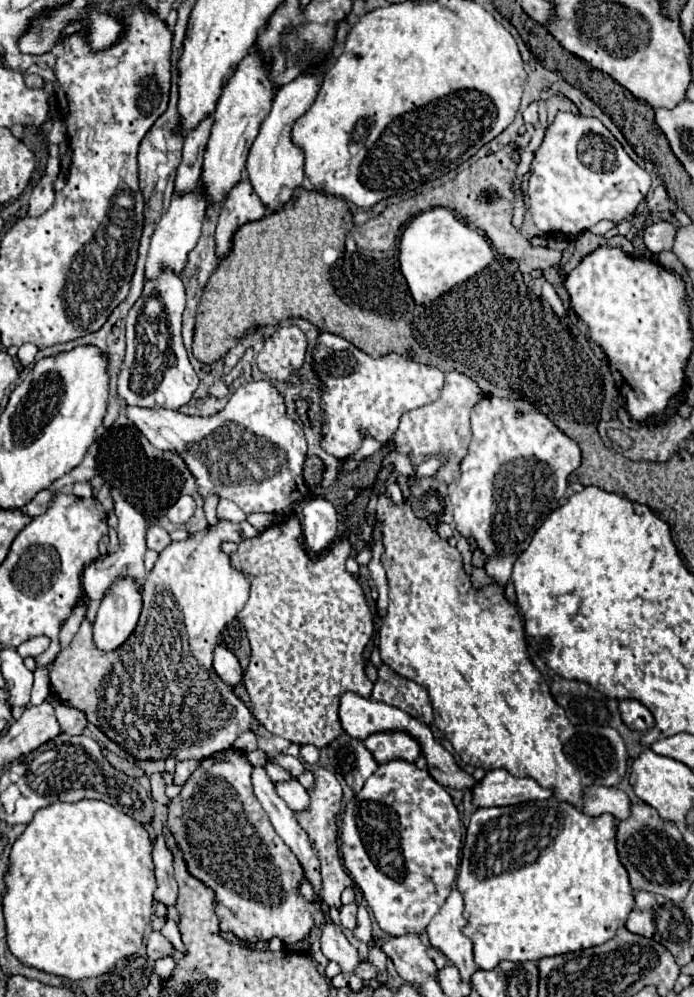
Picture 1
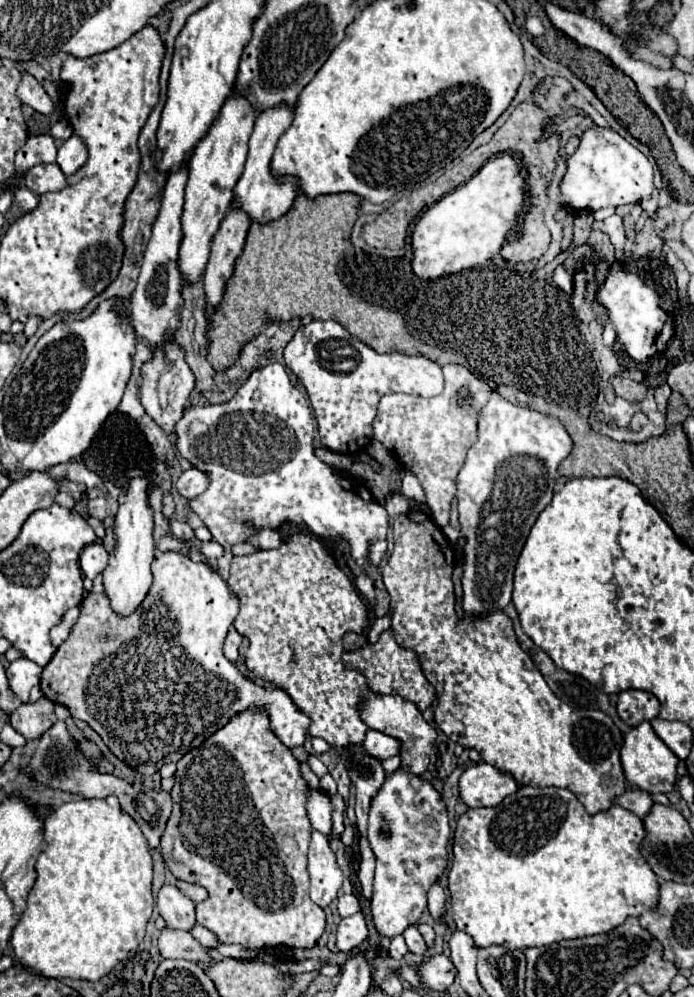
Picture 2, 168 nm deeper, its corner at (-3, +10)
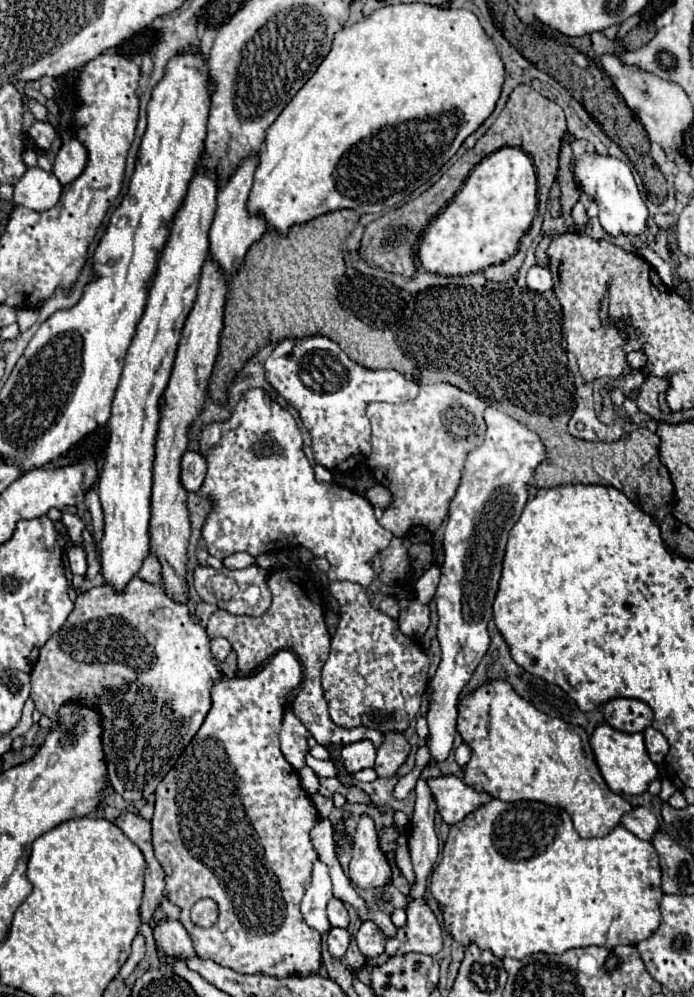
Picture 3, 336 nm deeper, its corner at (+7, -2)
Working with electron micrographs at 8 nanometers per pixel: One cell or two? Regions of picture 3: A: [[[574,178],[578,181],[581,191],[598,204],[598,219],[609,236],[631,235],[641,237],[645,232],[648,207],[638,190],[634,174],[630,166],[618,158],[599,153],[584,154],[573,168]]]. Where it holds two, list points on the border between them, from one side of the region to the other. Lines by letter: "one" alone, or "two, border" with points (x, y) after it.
A: one

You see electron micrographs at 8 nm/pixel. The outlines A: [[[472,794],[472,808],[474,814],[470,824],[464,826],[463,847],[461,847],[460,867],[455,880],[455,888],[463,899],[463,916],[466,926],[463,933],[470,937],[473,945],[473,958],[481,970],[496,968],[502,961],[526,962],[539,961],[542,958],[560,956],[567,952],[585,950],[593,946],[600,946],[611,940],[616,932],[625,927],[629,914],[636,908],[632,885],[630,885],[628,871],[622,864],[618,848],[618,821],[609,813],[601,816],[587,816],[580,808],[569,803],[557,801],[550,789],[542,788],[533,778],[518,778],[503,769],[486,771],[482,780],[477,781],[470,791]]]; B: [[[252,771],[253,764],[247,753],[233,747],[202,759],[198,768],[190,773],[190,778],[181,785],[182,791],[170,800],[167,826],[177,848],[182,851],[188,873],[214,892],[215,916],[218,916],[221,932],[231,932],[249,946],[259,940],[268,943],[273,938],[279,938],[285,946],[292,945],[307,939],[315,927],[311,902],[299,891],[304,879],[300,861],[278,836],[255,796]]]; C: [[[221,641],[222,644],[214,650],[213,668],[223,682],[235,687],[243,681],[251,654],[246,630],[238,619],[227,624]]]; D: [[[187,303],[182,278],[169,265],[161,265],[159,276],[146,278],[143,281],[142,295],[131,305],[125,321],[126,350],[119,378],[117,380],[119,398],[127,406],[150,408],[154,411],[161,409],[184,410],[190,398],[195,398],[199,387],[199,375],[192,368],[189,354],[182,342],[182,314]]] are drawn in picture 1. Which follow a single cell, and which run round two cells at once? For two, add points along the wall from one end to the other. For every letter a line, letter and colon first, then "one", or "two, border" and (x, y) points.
A: two, border (552, 797), (505, 806), (474, 808)
B: one
C: two, border (222, 644), (233, 653), (243, 672)
D: one

